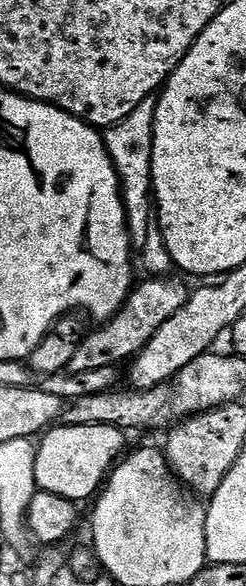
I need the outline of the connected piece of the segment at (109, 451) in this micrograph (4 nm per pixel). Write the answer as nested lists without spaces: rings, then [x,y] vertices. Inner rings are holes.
[[[69,427],[65,431],[57,430],[44,432],[36,444],[35,481],[38,488],[74,501],[92,500],[102,490],[111,468],[118,462],[126,436],[115,427]]]

